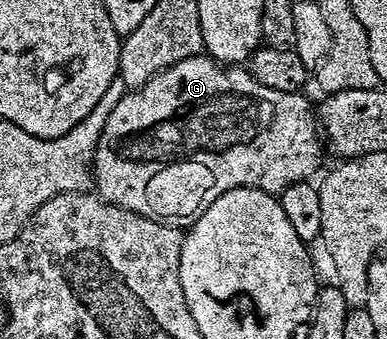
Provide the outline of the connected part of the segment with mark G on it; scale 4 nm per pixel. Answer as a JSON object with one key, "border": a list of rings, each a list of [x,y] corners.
{"border":[[[200,53],[193,57],[185,57],[185,61],[177,61],[173,66],[166,67],[161,73],[154,75],[143,87],[128,90],[126,95],[117,101],[117,109],[109,113],[109,121],[105,121],[105,129],[95,146],[93,160],[93,187],[100,199],[117,205],[126,211],[136,211],[150,219],[160,221],[179,221],[175,219],[194,220],[209,204],[217,201],[221,193],[229,193],[229,189],[252,187],[265,193],[278,196],[286,187],[294,183],[302,183],[312,178],[311,174],[319,167],[325,156],[325,147],[321,142],[321,132],[317,122],[317,111],[306,99],[306,94],[297,91],[278,91],[261,85],[251,76],[250,70],[239,65],[227,66],[216,63],[206,54]]]}

